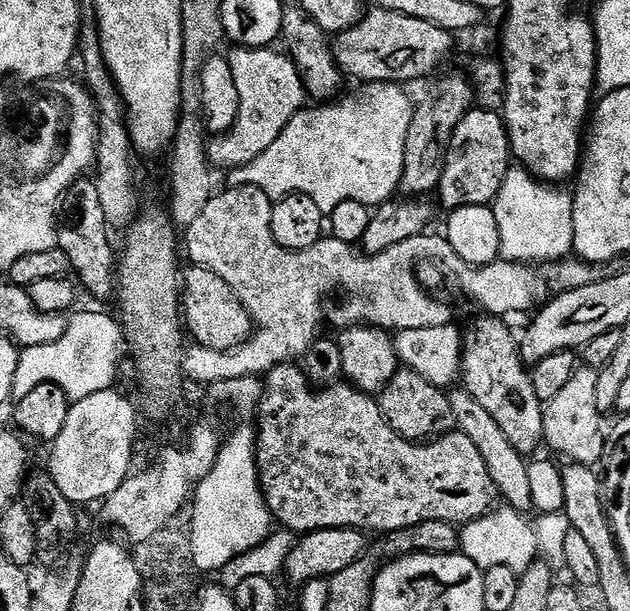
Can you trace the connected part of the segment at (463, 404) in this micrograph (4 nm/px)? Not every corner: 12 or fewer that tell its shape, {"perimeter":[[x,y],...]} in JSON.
{"perimeter":[[465,387],[448,393],[500,499],[532,513],[529,460]]}

